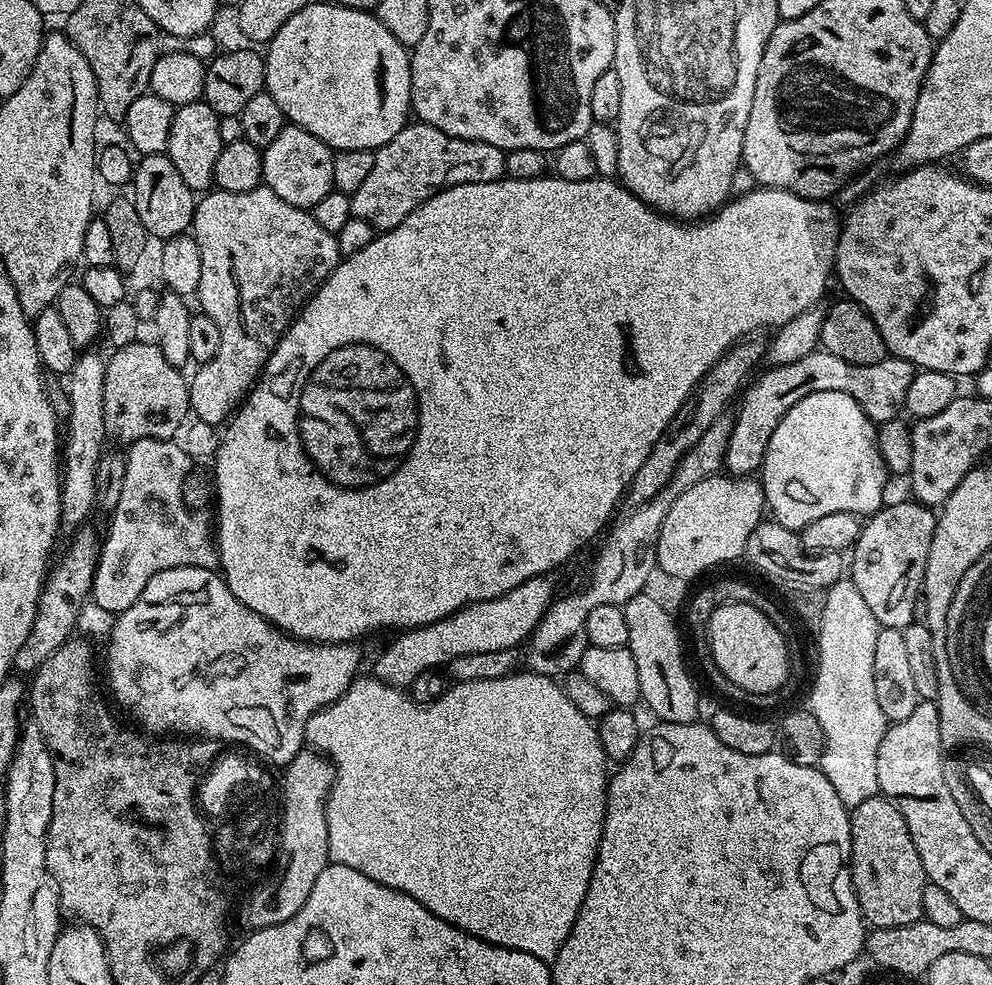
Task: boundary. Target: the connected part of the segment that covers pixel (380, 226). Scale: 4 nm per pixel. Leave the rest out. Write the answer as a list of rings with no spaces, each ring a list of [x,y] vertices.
[[[419,122],[405,124],[401,132],[394,134],[394,138],[390,138],[390,142],[386,142],[381,148],[375,149],[375,153],[374,166],[366,182],[362,182],[362,186],[358,186],[358,190],[351,193],[351,197],[352,215],[370,222],[370,226],[374,226],[377,233],[389,232],[390,229],[396,228],[398,222],[405,220],[422,202],[452,184],[494,182],[504,176],[504,149],[490,146],[490,142],[454,138],[450,134],[442,134],[442,130],[434,126]]]

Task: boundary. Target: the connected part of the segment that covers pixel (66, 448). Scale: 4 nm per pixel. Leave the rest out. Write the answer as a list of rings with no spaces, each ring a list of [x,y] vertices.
[[[96,350],[79,353],[74,366],[66,377],[68,397],[68,429],[62,432],[62,475],[60,478],[60,526],[74,534],[89,523],[88,515],[96,508],[96,479],[98,462],[106,451],[104,440],[108,431],[102,410],[102,386],[106,382],[106,360]]]

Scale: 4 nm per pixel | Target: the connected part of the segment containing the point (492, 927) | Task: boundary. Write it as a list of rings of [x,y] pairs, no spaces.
[[[527,670],[486,682],[453,683],[442,698],[429,704],[414,702],[407,691],[384,684],[375,675],[364,675],[357,675],[342,698],[315,712],[304,727],[305,741],[315,751],[327,756],[336,768],[336,780],[326,806],[329,861],[350,866],[350,870],[358,870],[358,874],[366,874],[366,878],[374,878],[374,882],[414,898],[414,902],[426,906],[430,914],[488,944],[522,950],[522,954],[534,954],[534,958],[545,962],[555,960],[586,898],[602,842],[610,761],[602,750],[597,725],[587,720],[582,710],[570,702],[563,687],[553,677],[537,676]]]

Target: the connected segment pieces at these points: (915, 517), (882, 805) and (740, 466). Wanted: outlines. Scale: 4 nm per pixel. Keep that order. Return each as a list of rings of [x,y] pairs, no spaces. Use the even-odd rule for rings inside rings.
[[[911,498],[898,506],[881,506],[863,521],[858,542],[850,550],[850,578],[881,628],[902,630],[917,619],[916,602],[918,606],[926,558],[936,538],[936,518],[929,505]]]
[[[879,794],[866,798],[866,802],[862,802],[862,806],[851,809],[850,815],[852,817],[852,885],[854,886],[854,894],[858,898],[860,912],[865,921],[872,928],[897,928],[898,926],[916,924],[924,914],[922,910],[922,890],[926,883],[926,877],[922,866],[922,858],[918,858],[918,850],[914,846],[914,838],[910,838],[910,830],[906,830],[906,818],[902,818],[902,814],[891,800]]]
[[[823,350],[806,354],[806,358],[798,358],[798,362],[774,364],[763,370],[764,373],[761,371],[743,389],[734,412],[732,433],[724,459],[724,468],[734,476],[751,477],[755,473],[752,471],[755,468],[757,471],[763,465],[766,446],[774,434],[774,426],[778,426],[786,410],[802,402],[802,398],[810,398],[810,394],[822,394],[826,390],[850,394],[850,398],[854,398],[854,402],[858,402],[872,423],[878,426],[882,422],[897,419],[904,412],[906,390],[910,390],[910,382],[918,371],[916,365],[891,354],[885,356],[882,362],[858,366],[842,362],[842,358],[834,358],[834,354]]]

